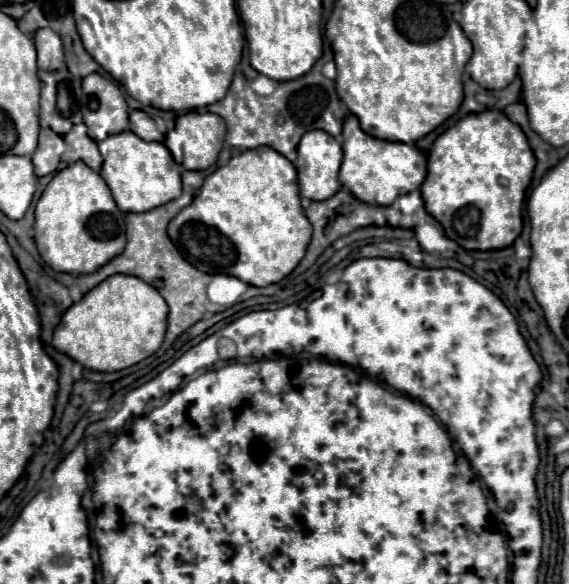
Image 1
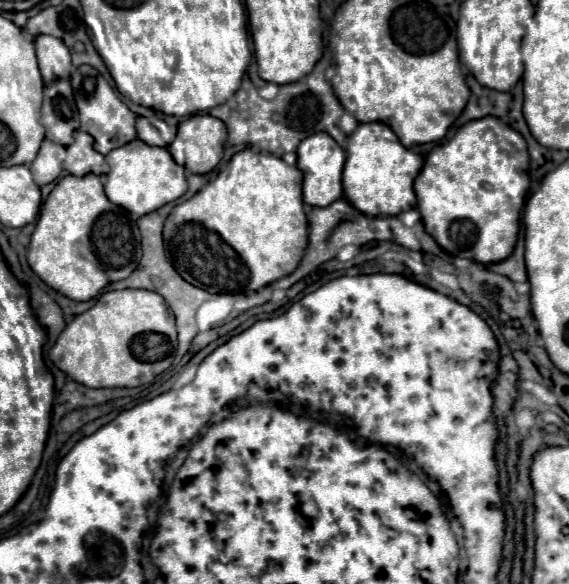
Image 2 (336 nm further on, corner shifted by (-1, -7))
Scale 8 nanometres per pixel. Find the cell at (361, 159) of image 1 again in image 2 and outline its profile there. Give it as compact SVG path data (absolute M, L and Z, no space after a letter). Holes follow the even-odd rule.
M382 122L360 124L348 136L346 164L342 174L346 200L366 216L396 216L416 206L412 184L424 160L410 148L404 148L390 126Z

